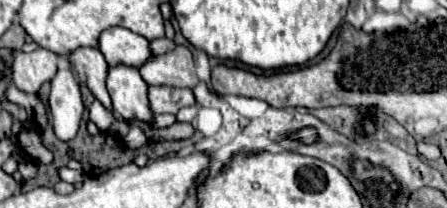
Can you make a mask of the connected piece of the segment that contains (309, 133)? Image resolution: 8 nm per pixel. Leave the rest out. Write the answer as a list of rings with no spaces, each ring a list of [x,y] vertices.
[[[303,127],[303,129],[295,131],[295,133],[291,133],[291,139],[299,141],[303,145],[311,145],[311,143],[317,143],[319,141],[319,135],[317,135],[315,127]]]

